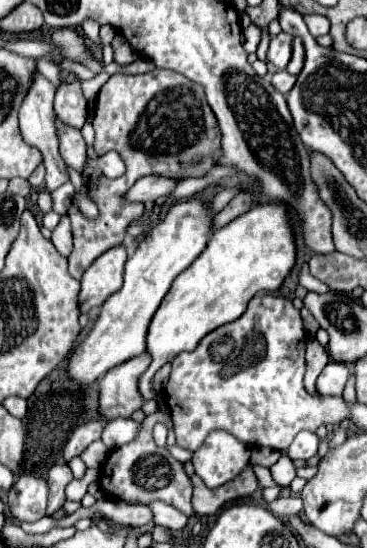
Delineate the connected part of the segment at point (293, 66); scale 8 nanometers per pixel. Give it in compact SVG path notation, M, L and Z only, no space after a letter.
M299 37L293 39L293 55L291 55L291 61L287 65L287 71L291 75L299 75L301 67L303 67L303 61L305 61L305 51L303 51L303 41Z

